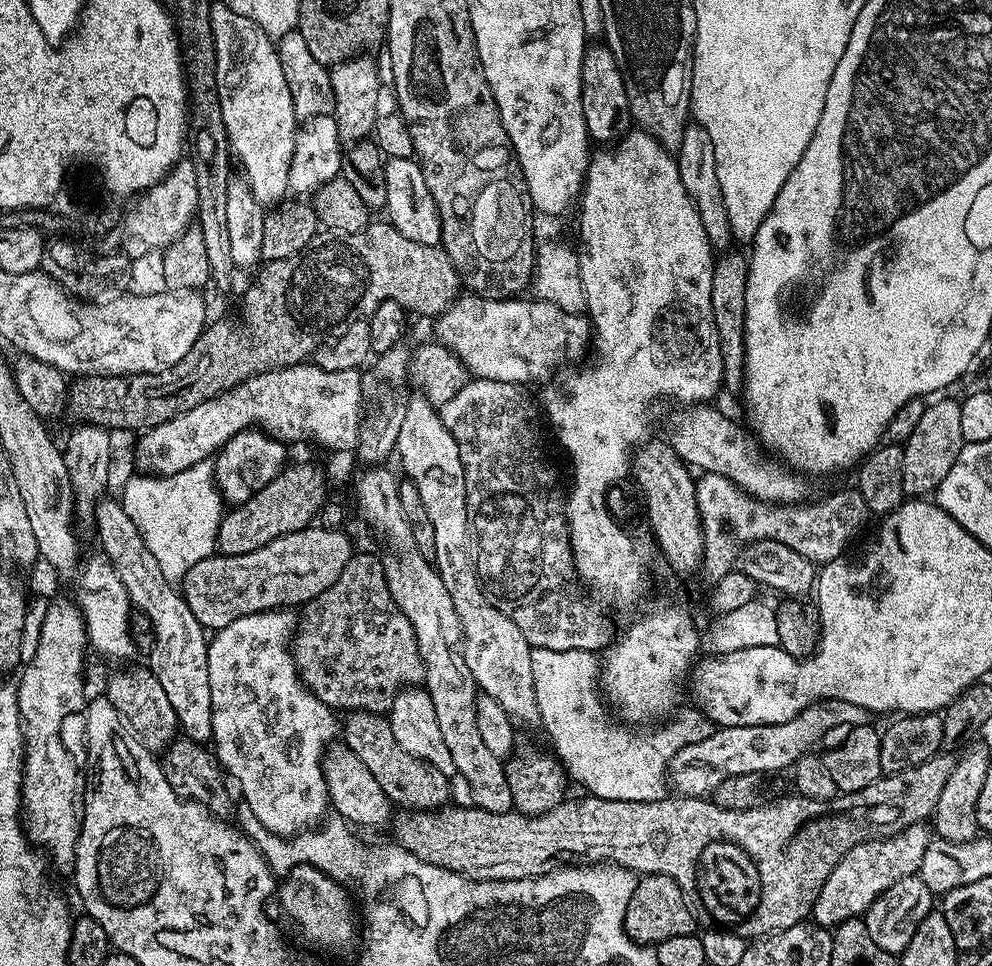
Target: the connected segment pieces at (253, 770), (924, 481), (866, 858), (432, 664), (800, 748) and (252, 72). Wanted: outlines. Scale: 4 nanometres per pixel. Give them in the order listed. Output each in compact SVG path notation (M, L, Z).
M265 610L240 616L219 629L207 645L212 703L210 740L212 744L216 743L214 755L234 784L236 779L244 795L241 796L243 803L254 810L254 818L258 818L258 822L262 822L262 826L275 836L293 838L319 825L325 819L324 811L329 811L327 780L324 777L326 768L322 761L325 759L324 747L338 736L338 720L336 724L337 713L322 703L300 677L294 655L298 626L290 622L286 612L289 611Z
M940 400L934 404L929 403L922 414L921 421L914 428L914 433L908 436L903 447L903 490L910 498L922 498L935 493L942 480L950 472L958 454L965 444L962 438L961 403L952 400Z
M927 823L915 824L895 832L892 836L873 838L854 846L834 866L830 878L822 886L810 913L811 919L821 928L835 929L837 924L863 917L878 897L890 890L894 882L915 876L920 869L927 846L934 839L934 832Z
M431 563L408 564L408 568L404 568L404 564L392 564L392 581L388 585L396 605L414 626L424 659L426 691L434 702L434 714L438 714L438 726L442 730L442 738L446 738L446 746L454 758L457 773L470 782L479 807L491 812L513 811L505 761L490 754L478 731L478 689L474 674L470 674L470 666L466 666L464 631L458 610L454 610L450 590L446 590L440 573Z
M829 700L811 704L790 722L763 724L762 726L734 726L733 728L717 727L708 736L703 736L701 740L693 744L682 746L682 750L678 750L678 754L674 754L674 758L668 764L666 784L676 796L704 798L715 793L716 787L722 782L726 782L726 778L730 778L734 774L752 774L754 772L769 774L768 772L780 772L783 768L791 769L801 756L809 750L815 749L815 744L819 740L826 739L831 732L836 735L836 738L843 738L850 728L867 724L869 720L869 713L865 712L863 708L842 700Z
M223 2L213 3L207 14L216 47L216 89L222 122L235 163L240 168L246 164L292 164L298 121L277 45L250 18L230 10Z

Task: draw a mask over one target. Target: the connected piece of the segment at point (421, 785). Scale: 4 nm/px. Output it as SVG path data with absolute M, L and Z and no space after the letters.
M349 712L342 724L342 738L348 742L348 752L356 756L374 774L375 781L391 800L393 805L401 804L404 808L412 808L413 813L440 810L449 803L450 778L440 770L434 770L426 762L414 758L414 754L406 754L402 746L398 746L398 738L394 738L391 723L383 715L372 712Z

